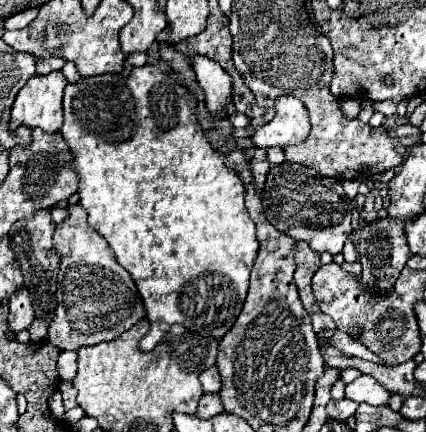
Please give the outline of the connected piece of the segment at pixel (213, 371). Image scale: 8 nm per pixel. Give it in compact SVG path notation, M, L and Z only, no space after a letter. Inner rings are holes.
M209 367L199 379L201 379L205 393L217 393L221 389L221 375L219 375L217 367Z

